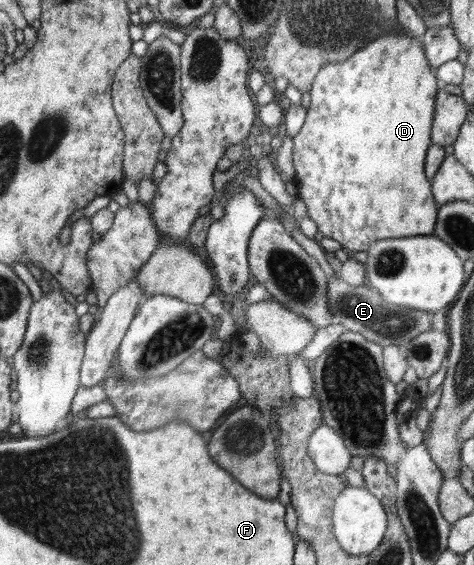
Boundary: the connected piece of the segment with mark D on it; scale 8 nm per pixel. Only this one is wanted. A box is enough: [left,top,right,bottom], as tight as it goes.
[292,30,438,254]

